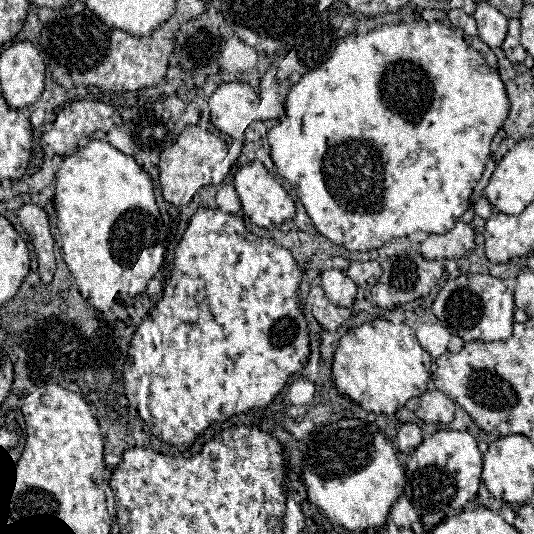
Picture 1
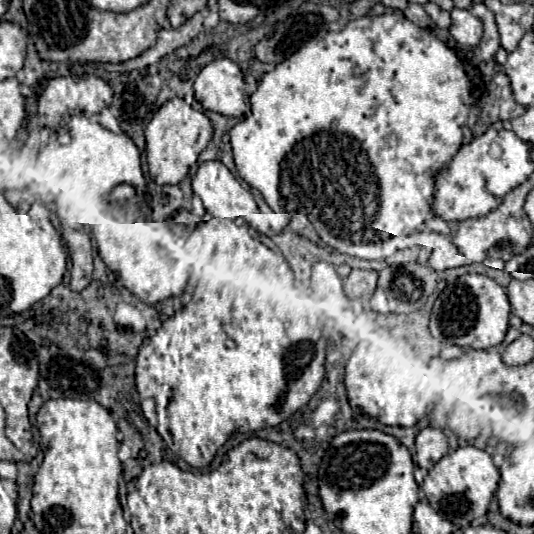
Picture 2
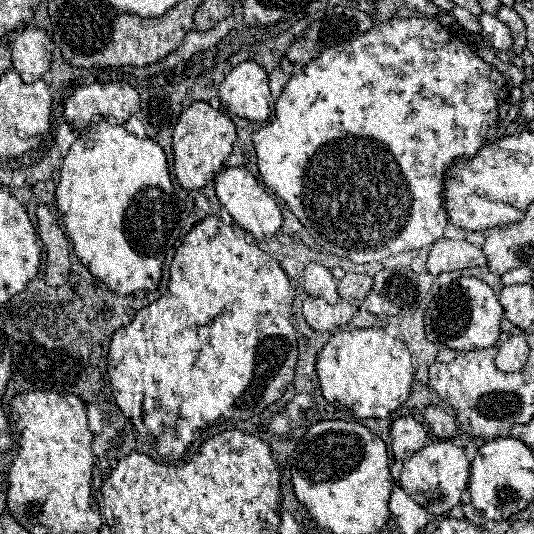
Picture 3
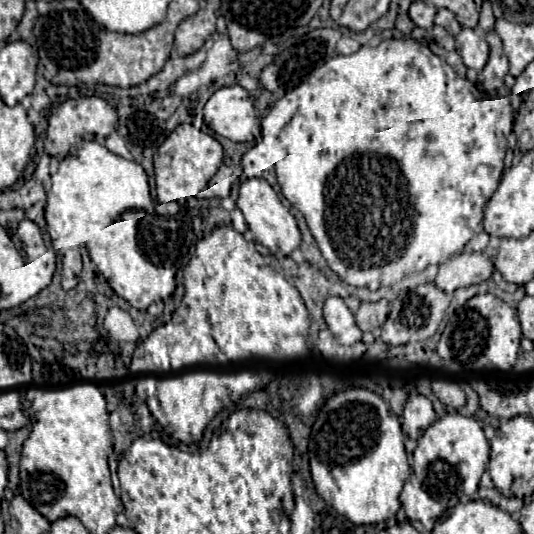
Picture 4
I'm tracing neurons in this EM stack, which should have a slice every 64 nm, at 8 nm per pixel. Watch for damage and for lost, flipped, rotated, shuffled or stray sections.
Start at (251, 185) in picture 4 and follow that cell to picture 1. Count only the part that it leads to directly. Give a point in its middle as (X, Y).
(266, 202)

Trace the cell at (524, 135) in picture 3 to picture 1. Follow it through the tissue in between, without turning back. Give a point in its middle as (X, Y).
(527, 171)

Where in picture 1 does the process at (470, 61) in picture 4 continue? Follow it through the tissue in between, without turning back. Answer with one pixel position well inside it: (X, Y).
(492, 26)

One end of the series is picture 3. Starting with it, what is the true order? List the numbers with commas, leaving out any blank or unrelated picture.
3, 2, 4, 1

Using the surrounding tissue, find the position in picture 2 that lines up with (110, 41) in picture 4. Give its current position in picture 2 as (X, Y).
(100, 21)

